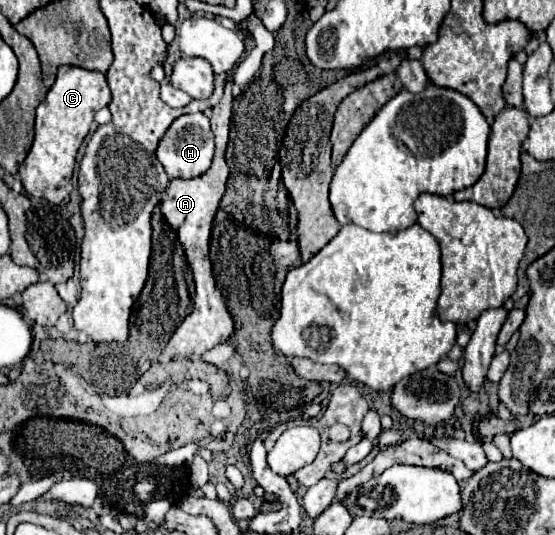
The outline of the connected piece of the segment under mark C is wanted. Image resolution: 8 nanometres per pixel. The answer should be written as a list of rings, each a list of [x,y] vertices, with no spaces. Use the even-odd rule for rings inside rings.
[[[60,66],[54,86],[50,88],[46,100],[36,108],[36,138],[22,162],[18,176],[24,190],[32,196],[46,198],[52,204],[70,202],[70,180],[76,166],[76,152],[82,146],[94,114],[110,104],[110,88],[106,76],[94,70],[84,70],[76,66]]]

